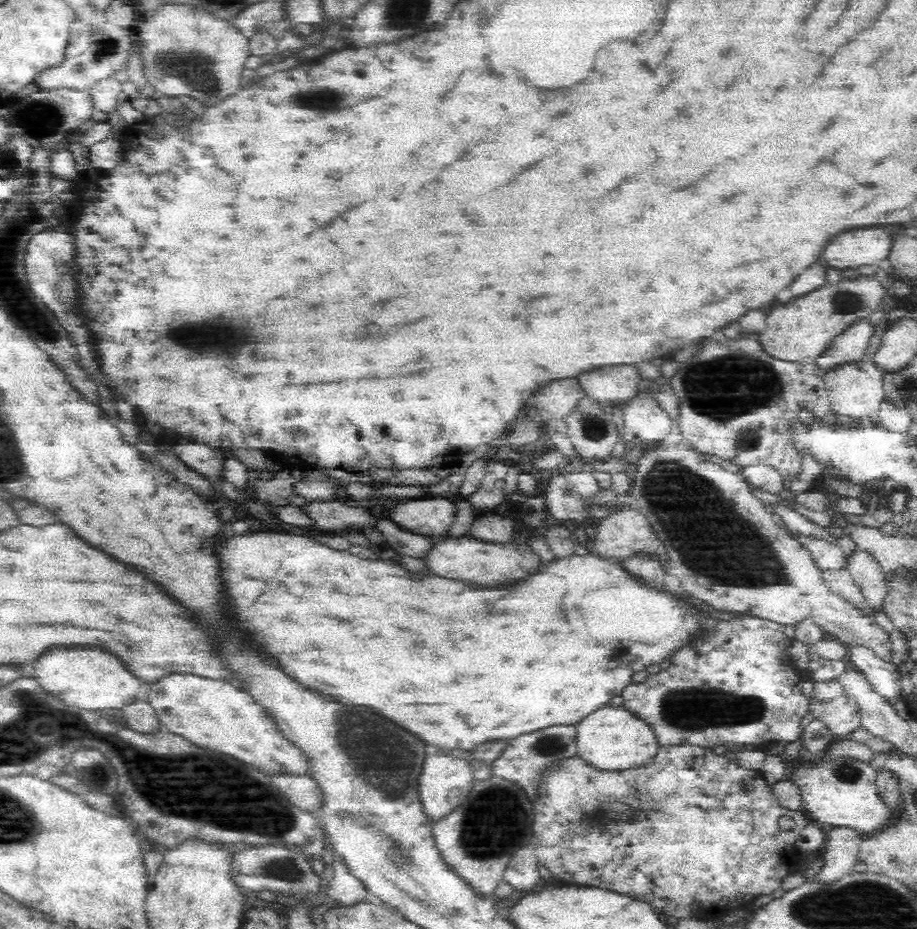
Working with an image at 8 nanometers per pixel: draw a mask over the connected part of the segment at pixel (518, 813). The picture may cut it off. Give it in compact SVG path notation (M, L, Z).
M492 778L482 784L476 782L466 804L436 821L431 834L446 869L480 899L494 900L494 890L503 882L502 874L511 857L519 848L531 845L533 820L533 804L526 795L516 785Z

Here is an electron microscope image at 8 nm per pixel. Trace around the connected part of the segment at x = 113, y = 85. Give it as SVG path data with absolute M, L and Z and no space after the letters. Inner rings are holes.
M112 77L94 83L87 94L92 101L92 114L89 119L94 123L105 123L107 115L120 105L121 83Z

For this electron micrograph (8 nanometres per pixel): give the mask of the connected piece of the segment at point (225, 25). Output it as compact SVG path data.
M164 4L160 8L154 8L154 12L146 16L144 22L136 28L130 37L139 48L144 78L148 85L154 86L157 94L171 97L191 96L204 106L212 106L234 94L241 86L241 72L250 56L249 37L242 31L238 34L239 29L231 22L226 22L226 19L216 18L208 10L194 8L192 4Z

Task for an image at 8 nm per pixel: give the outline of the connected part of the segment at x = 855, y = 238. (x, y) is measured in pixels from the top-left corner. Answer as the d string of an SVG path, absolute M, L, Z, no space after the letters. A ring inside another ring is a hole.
M862 228L858 232L844 232L836 236L822 254L822 263L827 267L840 268L850 272L850 268L867 267L878 264L892 254L894 236L884 228Z

